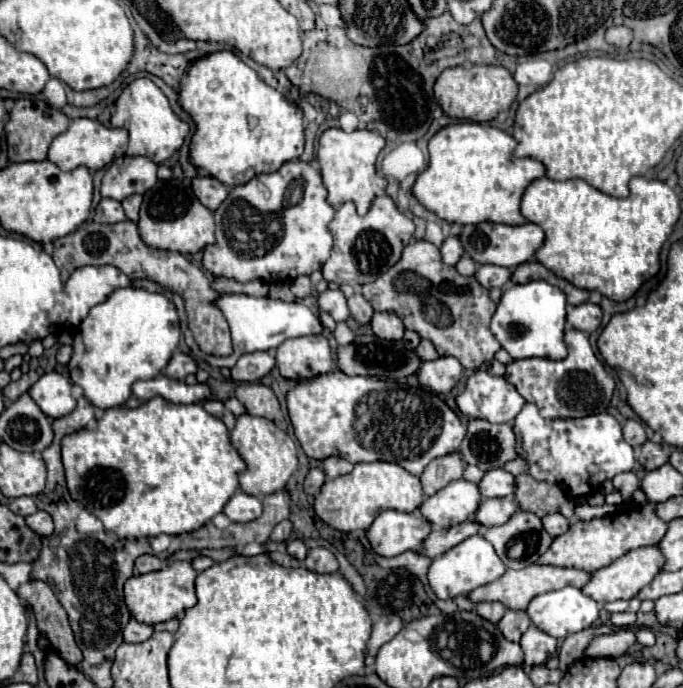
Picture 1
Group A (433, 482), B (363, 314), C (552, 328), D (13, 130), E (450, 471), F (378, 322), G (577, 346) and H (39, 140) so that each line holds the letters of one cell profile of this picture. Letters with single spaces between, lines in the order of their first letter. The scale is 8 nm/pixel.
A E
B
C
D H
F
G

